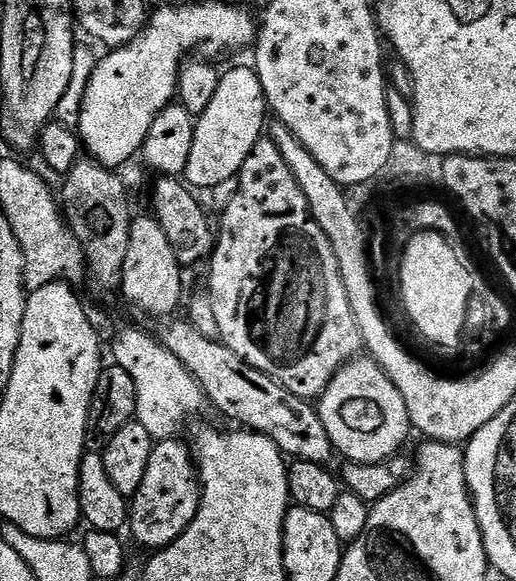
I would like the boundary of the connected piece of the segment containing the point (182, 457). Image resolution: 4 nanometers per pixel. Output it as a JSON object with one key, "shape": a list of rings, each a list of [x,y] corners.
{"shape":[[[157,440],[152,446],[150,463],[146,463],[146,476],[142,479],[142,487],[130,499],[127,528],[132,529],[132,537],[148,551],[159,551],[167,545],[173,545],[184,533],[185,525],[189,525],[200,506],[200,479],[198,465],[194,453],[180,441]]]}

